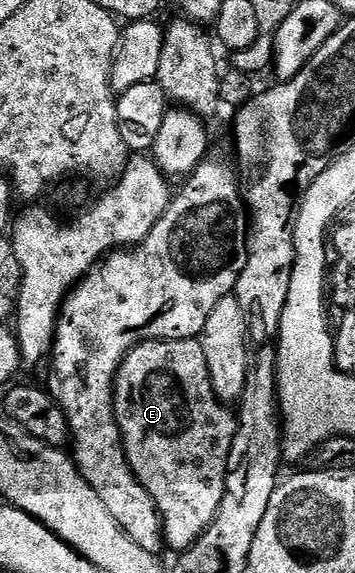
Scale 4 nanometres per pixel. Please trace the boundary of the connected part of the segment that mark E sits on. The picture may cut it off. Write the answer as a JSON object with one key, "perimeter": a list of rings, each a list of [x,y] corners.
{"perimeter":[[[179,339],[178,341],[142,341],[136,345],[125,360],[121,362],[121,368],[117,371],[117,379],[113,386],[113,414],[117,416],[117,425],[121,429],[121,441],[125,444],[125,458],[129,460],[131,471],[137,480],[147,487],[147,491],[157,504],[157,510],[161,516],[161,531],[163,541],[166,546],[169,545],[176,551],[184,551],[194,545],[207,531],[207,527],[215,519],[219,511],[219,503],[223,503],[223,491],[225,490],[225,480],[227,479],[227,465],[231,449],[235,443],[235,433],[237,431],[238,414],[233,413],[226,402],[217,398],[211,385],[211,375],[207,371],[207,355],[203,355],[203,347],[200,340]]]}

